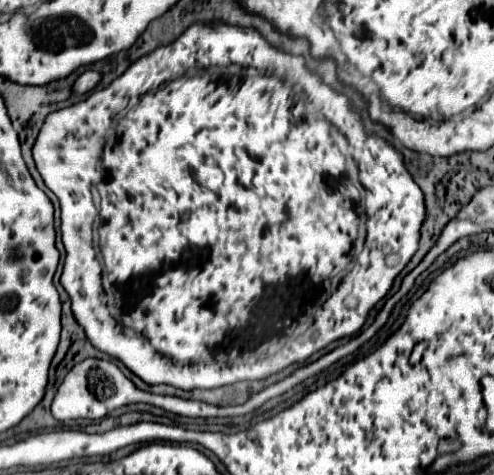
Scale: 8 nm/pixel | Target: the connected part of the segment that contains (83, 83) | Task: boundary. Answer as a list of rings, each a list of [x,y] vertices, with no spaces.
[[[89,70],[89,72],[85,72],[85,74],[81,74],[81,76],[77,78],[77,82],[75,82],[75,92],[77,92],[77,94],[87,94],[87,92],[95,90],[99,82],[101,82],[101,74],[95,72],[95,70]]]

